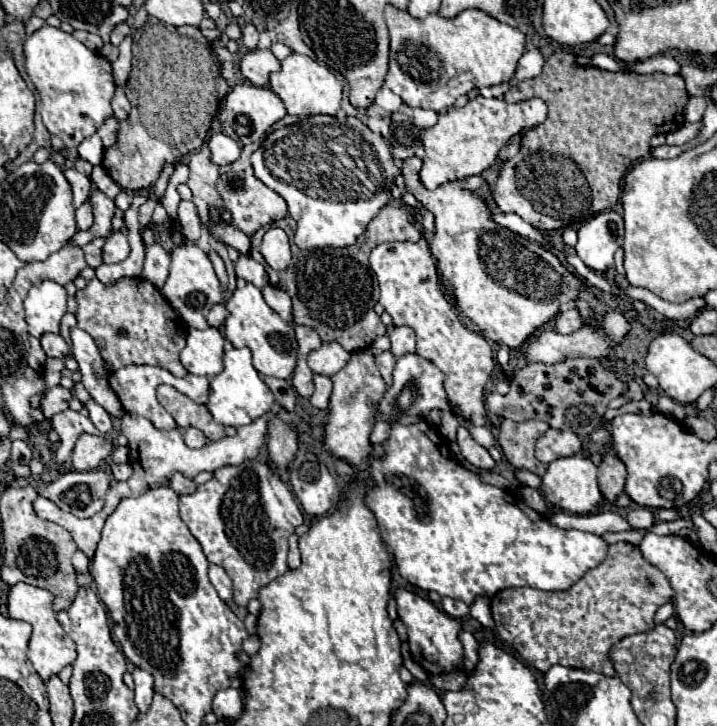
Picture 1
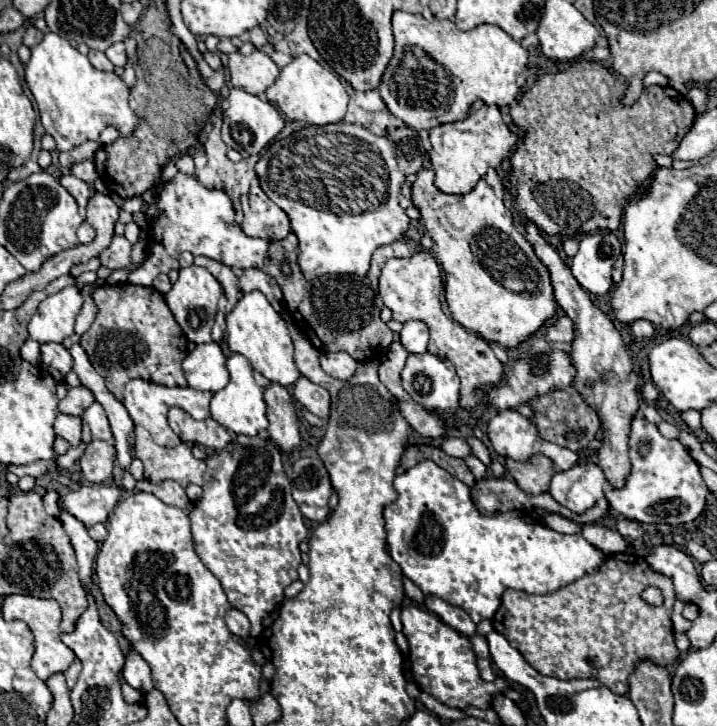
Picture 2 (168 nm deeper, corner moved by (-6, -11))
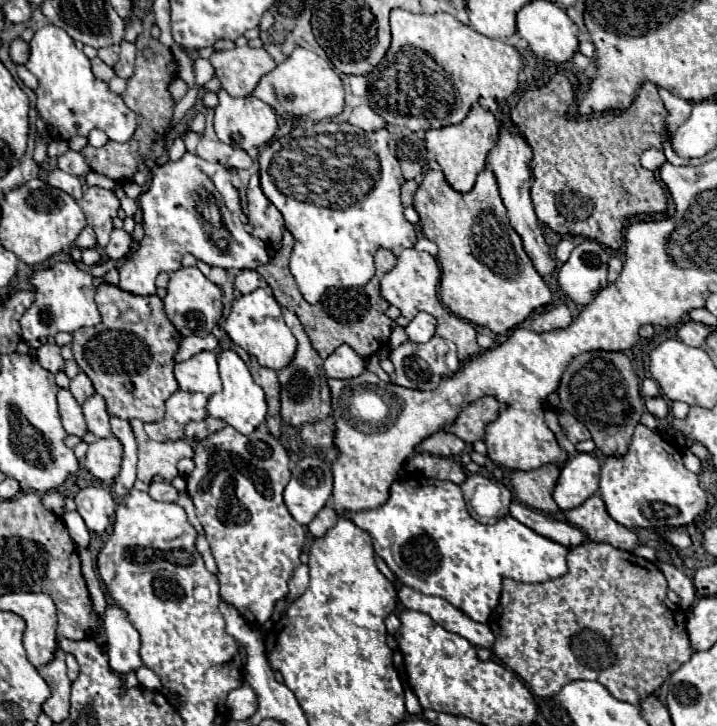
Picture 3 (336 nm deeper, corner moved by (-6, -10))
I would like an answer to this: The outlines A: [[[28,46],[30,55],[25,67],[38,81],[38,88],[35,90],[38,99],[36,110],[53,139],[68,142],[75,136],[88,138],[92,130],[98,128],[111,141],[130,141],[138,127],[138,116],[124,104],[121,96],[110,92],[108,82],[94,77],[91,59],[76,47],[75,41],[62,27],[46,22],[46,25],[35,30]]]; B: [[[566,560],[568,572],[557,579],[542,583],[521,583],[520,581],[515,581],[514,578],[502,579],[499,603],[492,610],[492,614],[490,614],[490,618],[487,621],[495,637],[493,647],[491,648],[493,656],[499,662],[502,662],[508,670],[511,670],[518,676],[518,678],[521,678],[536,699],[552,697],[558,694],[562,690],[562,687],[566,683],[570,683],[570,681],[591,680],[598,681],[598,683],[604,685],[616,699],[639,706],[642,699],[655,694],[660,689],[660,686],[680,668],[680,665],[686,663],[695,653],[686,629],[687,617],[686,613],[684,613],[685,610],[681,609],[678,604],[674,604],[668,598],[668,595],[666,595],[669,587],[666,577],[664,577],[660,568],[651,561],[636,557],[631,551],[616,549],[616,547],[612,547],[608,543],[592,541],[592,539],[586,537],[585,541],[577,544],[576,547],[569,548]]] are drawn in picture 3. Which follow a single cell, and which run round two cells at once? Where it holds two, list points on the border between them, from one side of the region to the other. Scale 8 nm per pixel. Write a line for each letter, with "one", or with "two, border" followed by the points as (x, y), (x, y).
A: one
B: one

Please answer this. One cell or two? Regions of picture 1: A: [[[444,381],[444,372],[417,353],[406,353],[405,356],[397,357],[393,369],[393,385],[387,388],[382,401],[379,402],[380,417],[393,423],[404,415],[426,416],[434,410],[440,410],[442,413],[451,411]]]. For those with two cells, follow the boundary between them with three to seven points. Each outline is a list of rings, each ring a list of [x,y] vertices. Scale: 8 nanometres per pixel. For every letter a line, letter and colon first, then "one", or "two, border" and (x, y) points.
A: one

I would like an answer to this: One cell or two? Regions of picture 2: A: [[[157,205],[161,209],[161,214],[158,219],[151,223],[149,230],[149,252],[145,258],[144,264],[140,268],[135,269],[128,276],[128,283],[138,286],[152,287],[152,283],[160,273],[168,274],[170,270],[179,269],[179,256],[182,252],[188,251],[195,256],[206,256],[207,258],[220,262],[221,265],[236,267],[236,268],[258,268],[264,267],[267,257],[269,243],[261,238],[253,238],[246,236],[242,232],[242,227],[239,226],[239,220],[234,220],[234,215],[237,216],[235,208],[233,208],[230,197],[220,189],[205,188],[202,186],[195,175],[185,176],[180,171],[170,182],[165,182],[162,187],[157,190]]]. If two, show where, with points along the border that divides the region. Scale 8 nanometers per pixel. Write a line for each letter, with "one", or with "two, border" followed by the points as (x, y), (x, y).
A: one

